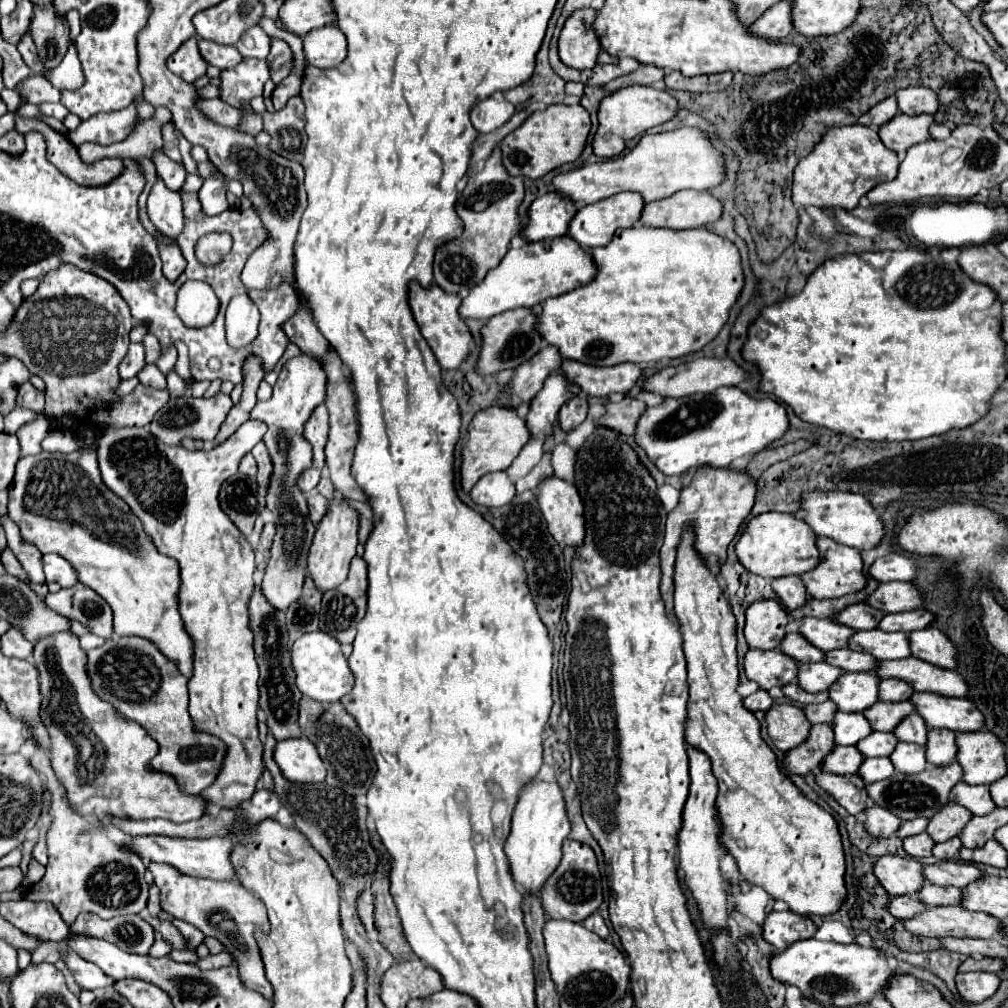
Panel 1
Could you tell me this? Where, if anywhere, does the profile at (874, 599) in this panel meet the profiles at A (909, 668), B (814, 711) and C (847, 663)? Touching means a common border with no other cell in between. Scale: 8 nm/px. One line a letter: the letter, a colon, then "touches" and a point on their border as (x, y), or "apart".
A: apart
B: apart
C: apart

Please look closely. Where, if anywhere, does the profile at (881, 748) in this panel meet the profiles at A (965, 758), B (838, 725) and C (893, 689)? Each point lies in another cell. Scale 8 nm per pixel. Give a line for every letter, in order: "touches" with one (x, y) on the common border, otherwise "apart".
A: apart
B: touches (862, 738)
C: apart

